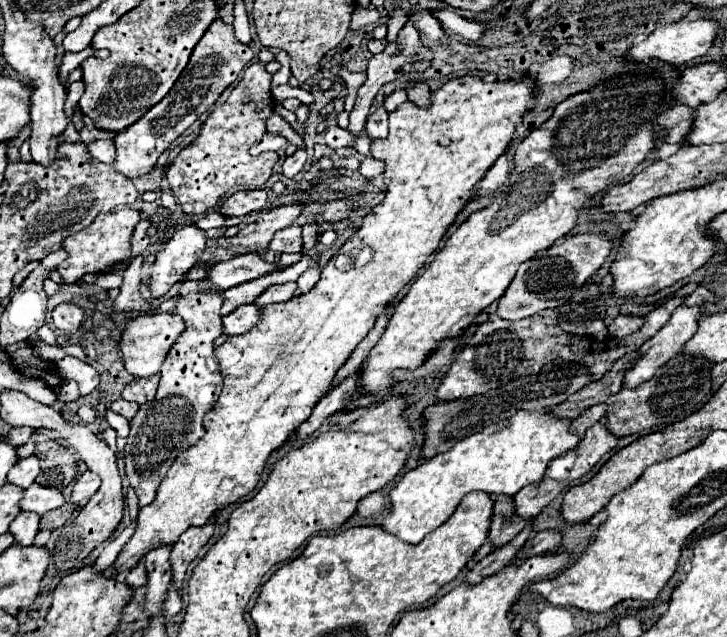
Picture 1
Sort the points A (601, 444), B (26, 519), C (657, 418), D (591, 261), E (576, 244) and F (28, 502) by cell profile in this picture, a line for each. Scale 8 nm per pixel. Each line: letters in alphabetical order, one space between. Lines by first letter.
A
B
C
D E
F

